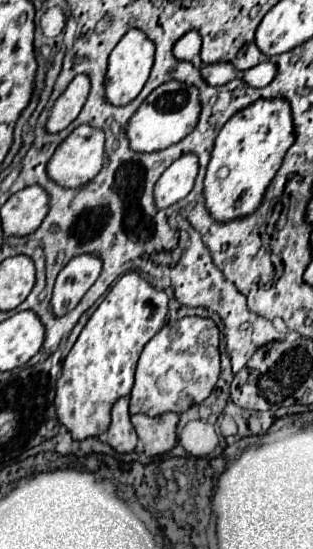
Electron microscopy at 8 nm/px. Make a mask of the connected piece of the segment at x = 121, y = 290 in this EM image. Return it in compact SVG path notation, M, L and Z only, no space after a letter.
M125 273L115 287L107 293L107 297L101 301L101 305L95 309L87 325L83 327L77 343L69 351L63 371L57 379L57 391L55 391L55 409L59 421L69 429L71 437L75 441L85 441L89 437L99 437L109 429L111 421L111 407L117 399L131 393L133 387L133 373L137 367L137 359L145 347L145 343L165 325L167 317L167 295L163 291L153 289L145 279L141 279L137 273Z

